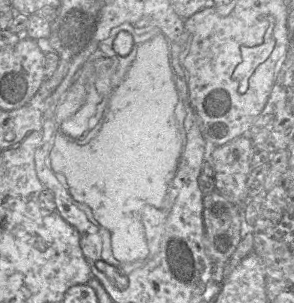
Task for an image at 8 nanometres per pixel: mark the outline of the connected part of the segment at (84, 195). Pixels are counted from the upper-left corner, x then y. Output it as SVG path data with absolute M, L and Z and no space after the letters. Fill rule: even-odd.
M158 33L138 46L125 78L110 97L101 128L99 121L79 140L58 129L52 141L50 168L68 193L68 201L64 203L63 197L57 199L56 191L51 190L55 193L56 211L80 236L91 235L83 220L87 218L108 233L111 255L129 272L130 282L138 283L142 274L152 276L156 269L174 271L174 263L166 263L175 261L175 257L166 257L172 256L171 250L160 250L158 256L149 254L143 208L146 205L162 208L169 197L168 189L183 151L182 133L175 116L178 101L170 47L165 36ZM157 261L163 269L157 267Z

